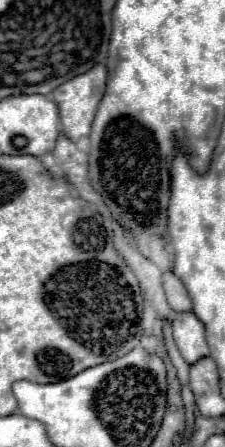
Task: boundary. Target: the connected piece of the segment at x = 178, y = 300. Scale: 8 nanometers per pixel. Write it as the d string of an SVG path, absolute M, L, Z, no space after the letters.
M172 271L164 273L164 291L166 291L166 299L172 311L192 311L188 291L184 283Z

